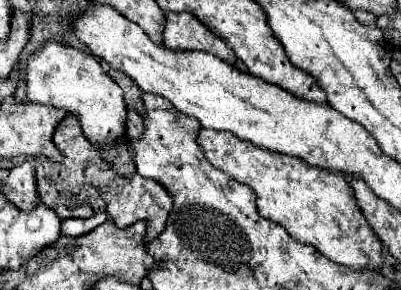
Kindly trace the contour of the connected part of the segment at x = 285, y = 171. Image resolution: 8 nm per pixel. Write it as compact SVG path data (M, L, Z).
M200 129L198 145L204 149L206 159L216 169L248 185L256 193L260 215L282 225L294 241L302 245L312 245L330 261L354 267L356 271L382 269L382 243L368 227L360 207L356 205L352 187L342 175L308 165L306 161L290 155L260 149L250 141L238 139L232 133L222 133L214 129Z

